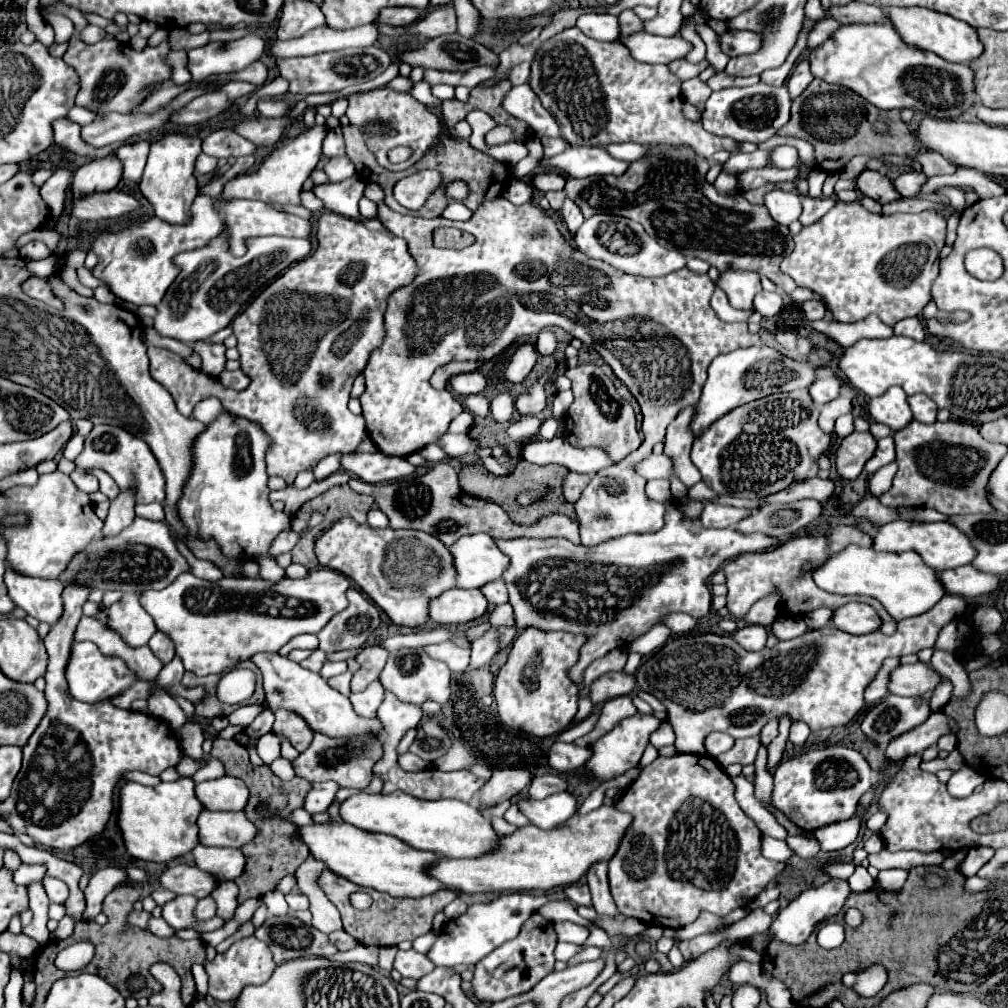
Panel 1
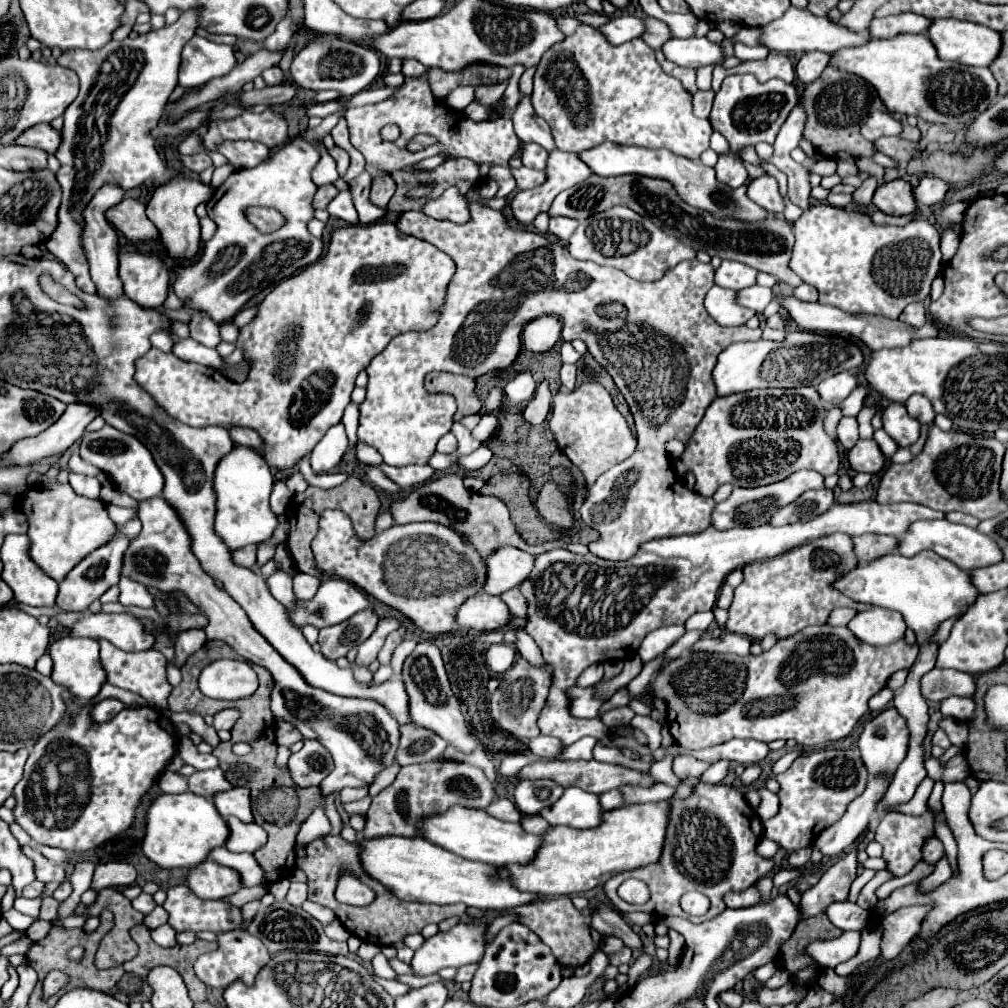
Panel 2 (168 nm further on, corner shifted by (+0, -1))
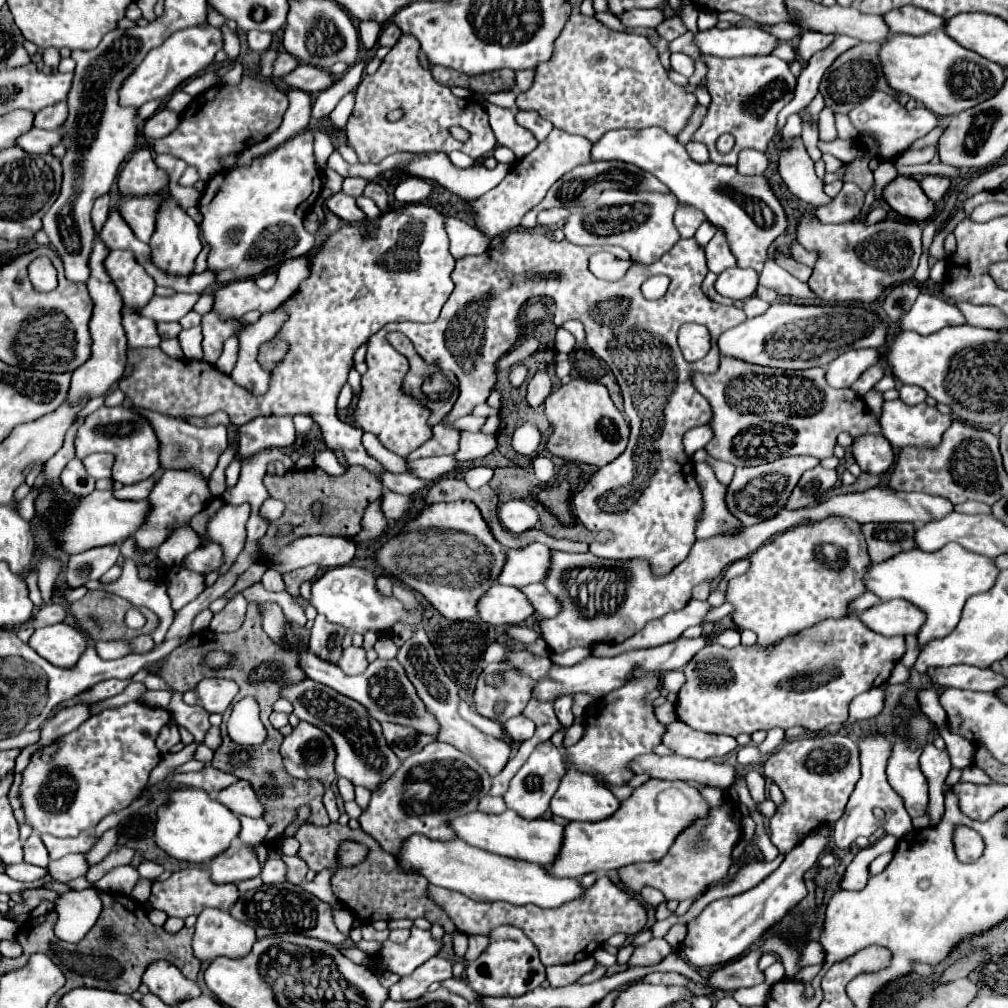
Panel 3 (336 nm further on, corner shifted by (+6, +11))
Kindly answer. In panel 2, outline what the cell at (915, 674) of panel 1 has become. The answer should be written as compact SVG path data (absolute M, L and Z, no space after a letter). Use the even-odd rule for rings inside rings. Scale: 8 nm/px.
M933 668L921 678L921 694L925 700L945 700L949 696L967 696L973 698L977 682L971 674L957 670Z

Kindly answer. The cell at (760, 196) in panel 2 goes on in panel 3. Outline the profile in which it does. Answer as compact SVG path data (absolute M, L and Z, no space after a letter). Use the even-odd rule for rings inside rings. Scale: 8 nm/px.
M743 150L739 154L739 164L737 170L743 176L763 176L769 168L769 160L763 152L757 150Z

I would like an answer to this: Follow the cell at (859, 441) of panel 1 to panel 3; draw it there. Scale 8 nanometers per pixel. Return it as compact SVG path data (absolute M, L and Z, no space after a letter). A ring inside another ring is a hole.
M863 434L853 440L851 448L853 458L861 466L861 470L875 476L885 474L895 460L891 444L883 434Z

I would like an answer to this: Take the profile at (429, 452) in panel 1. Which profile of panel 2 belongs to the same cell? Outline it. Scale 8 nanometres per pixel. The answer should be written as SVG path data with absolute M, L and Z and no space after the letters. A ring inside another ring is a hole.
M447 432L447 434L439 440L439 444L437 444L437 452L449 454L449 452L453 452L453 450L455 450L455 444L457 444L457 440L455 440L453 432Z

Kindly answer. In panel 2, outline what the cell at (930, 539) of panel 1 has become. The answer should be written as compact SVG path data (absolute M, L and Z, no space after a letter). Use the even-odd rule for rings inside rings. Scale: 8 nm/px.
M919 520L905 532L899 544L899 554L913 556L913 554L919 554L921 550L933 550L935 554L955 562L963 570L991 566L1003 560L1001 548L997 546L997 542L993 542L993 538L989 538L987 534L981 534L977 528L969 528L965 524L955 524L949 520Z

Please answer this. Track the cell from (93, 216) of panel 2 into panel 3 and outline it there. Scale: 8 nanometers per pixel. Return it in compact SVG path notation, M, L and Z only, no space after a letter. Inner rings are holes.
M109 194L105 196L99 196L93 204L93 210L91 210L91 220L93 220L93 228L95 228L95 244L93 244L93 250L91 250L91 256L89 256L89 268L91 268L91 276L87 280L87 288L89 288L89 294L91 294L91 300L93 300L93 318L89 322L89 328L91 328L91 338L93 338L93 346L91 346L91 358L89 362L85 362L79 370L73 372L71 376L71 388L69 388L69 394L65 398L67 406L81 406L83 402L89 402L97 396L105 396L109 392L109 388L123 376L125 372L125 364L127 364L127 356L125 356L125 350L127 350L127 336L125 336L125 330L123 330L123 324L121 324L121 310L123 310L123 298L117 290L117 286L111 282L107 270L105 270L105 258L109 256L109 248L107 244L99 238L99 232L103 230L105 222L109 218Z

